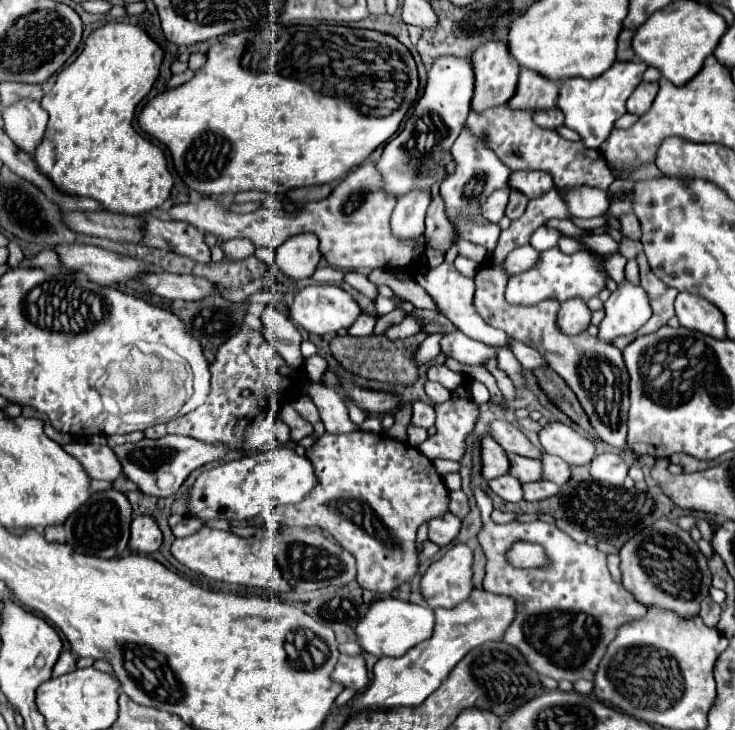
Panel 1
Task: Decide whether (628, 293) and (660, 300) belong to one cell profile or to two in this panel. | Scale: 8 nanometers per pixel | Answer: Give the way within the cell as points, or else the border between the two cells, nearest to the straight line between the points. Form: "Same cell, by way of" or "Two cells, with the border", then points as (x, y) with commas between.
Two cells, with the border (612, 343), (618, 337), (638, 332), (652, 316), (650, 296), (640, 284)

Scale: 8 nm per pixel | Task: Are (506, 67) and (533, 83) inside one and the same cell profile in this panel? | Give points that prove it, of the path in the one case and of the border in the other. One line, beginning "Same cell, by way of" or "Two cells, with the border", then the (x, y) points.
Two cells, with the border (507, 105), (509, 103), (509, 100), (511, 100), (511, 98), (515, 95), (515, 92), (517, 91), (520, 67)

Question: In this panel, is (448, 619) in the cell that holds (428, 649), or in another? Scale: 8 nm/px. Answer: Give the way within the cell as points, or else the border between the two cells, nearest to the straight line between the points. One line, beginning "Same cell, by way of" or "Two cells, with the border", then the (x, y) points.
Same cell, by way of (438, 638)

